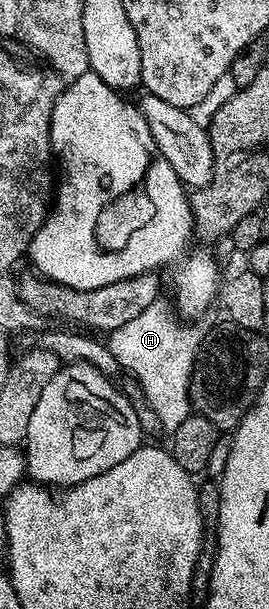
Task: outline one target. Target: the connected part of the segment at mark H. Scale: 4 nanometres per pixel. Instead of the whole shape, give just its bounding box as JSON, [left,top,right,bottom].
[107,303,199,433]

